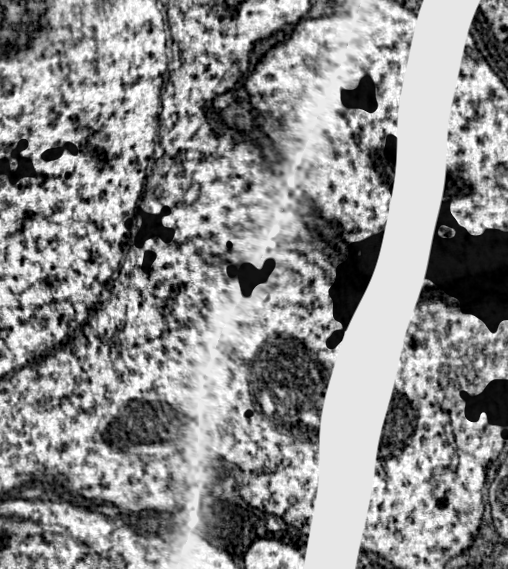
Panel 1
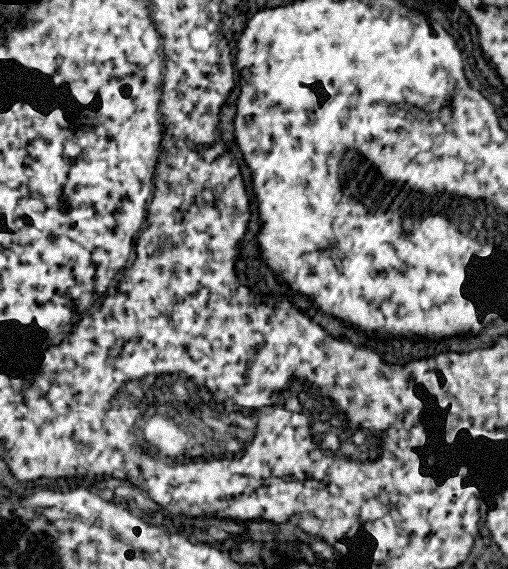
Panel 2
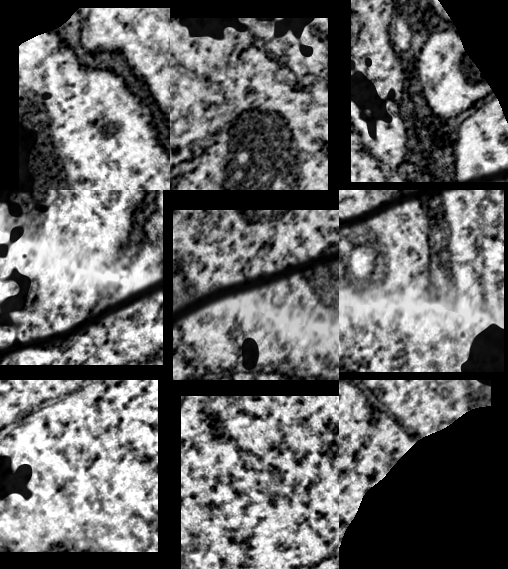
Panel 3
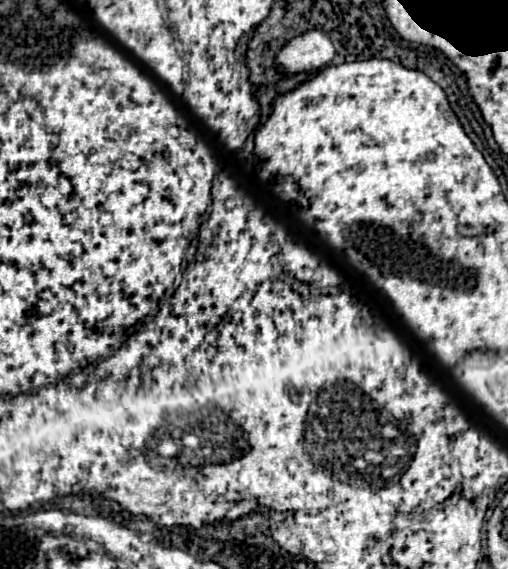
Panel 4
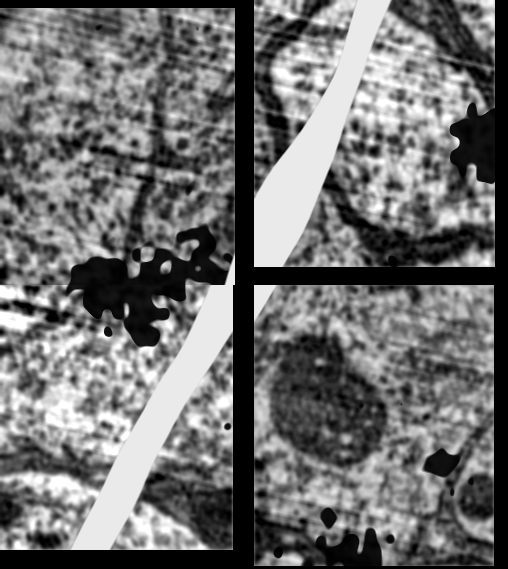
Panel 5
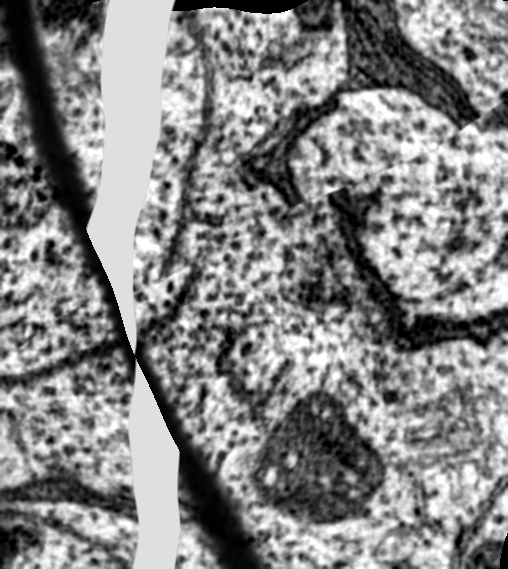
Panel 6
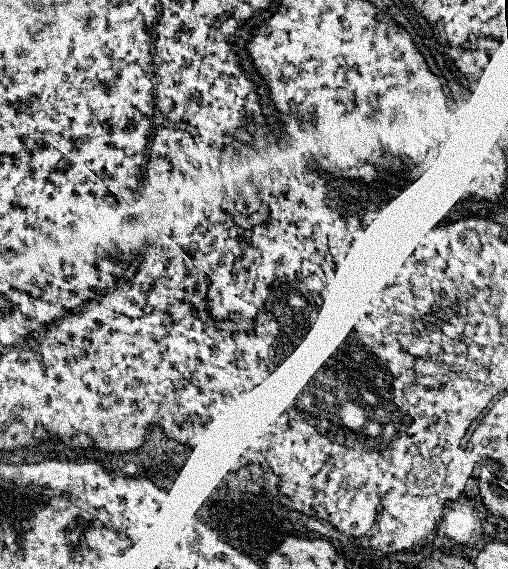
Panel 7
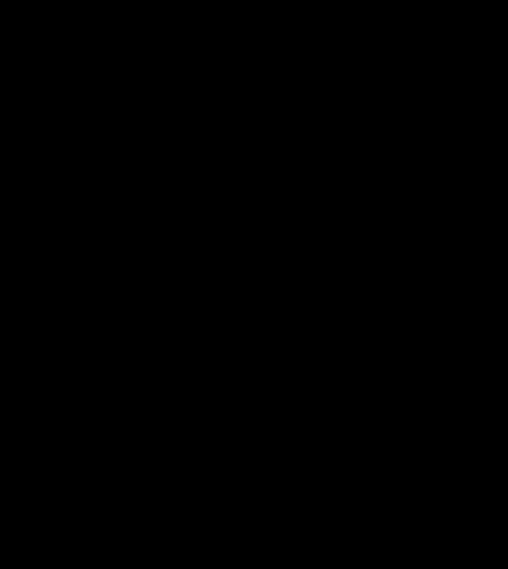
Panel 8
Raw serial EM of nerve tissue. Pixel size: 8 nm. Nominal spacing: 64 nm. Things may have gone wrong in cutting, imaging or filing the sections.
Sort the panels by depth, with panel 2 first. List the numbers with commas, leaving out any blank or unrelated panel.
2, 3, 4, 1, 6, 5, 7

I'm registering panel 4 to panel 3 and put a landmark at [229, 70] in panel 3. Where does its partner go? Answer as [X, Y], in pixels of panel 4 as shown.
[456, 463]

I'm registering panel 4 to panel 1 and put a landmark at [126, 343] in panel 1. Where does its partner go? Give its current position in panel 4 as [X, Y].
[165, 369]

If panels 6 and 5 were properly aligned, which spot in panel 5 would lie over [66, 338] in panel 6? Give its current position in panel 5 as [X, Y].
[27, 306]

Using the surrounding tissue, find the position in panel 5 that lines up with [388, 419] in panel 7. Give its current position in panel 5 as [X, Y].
[360, 430]

